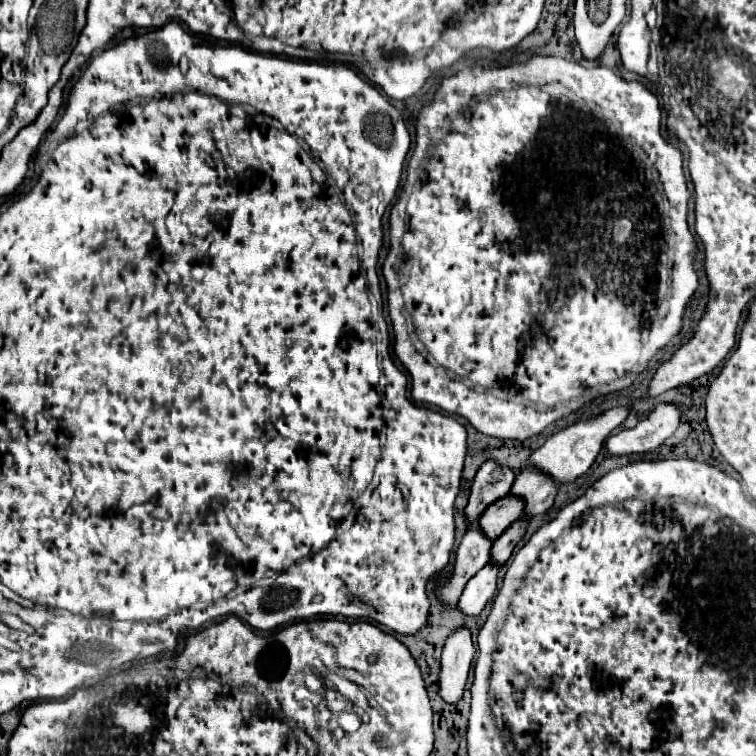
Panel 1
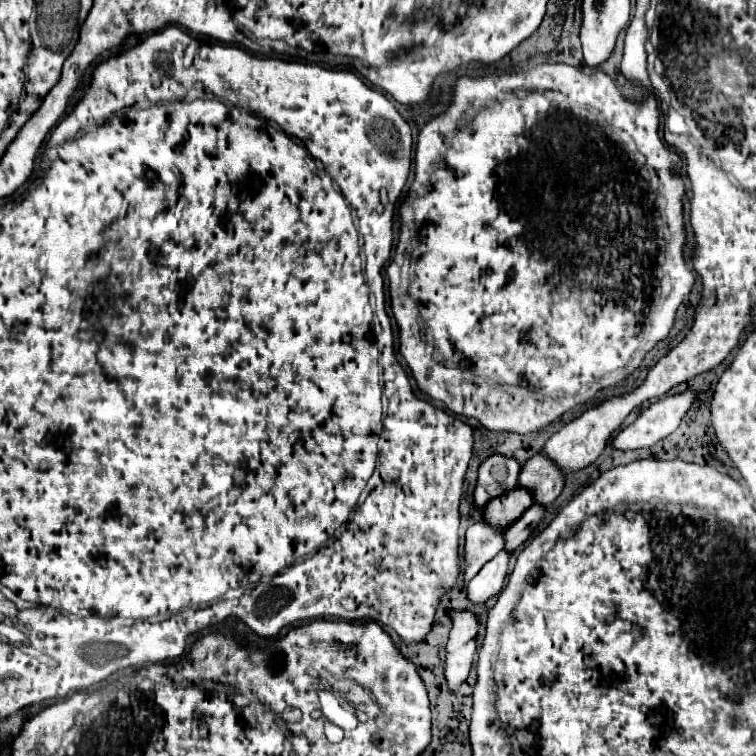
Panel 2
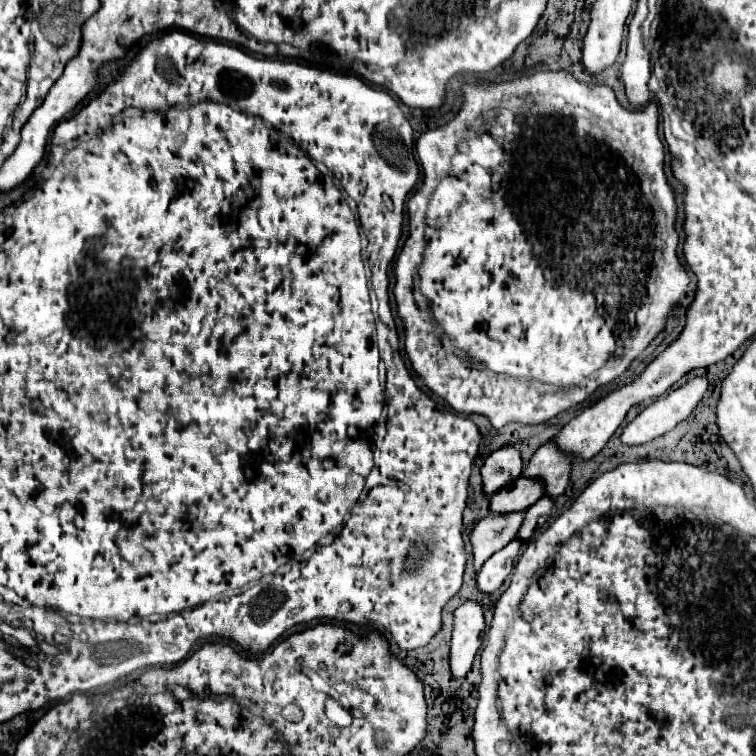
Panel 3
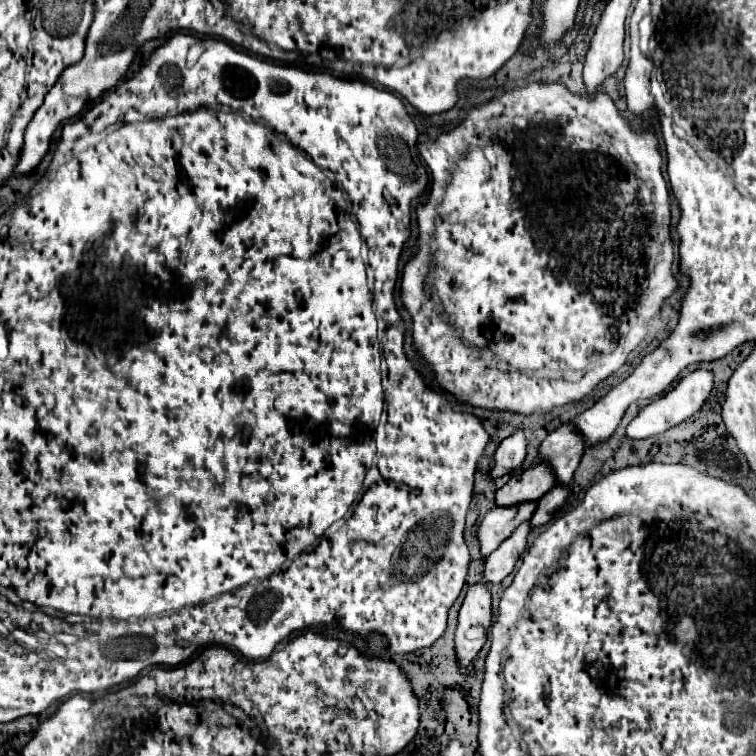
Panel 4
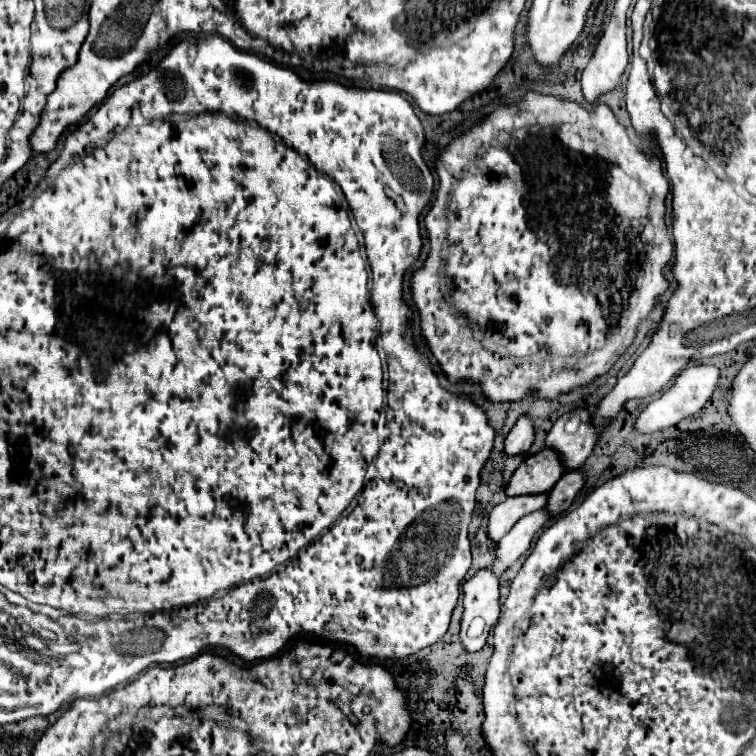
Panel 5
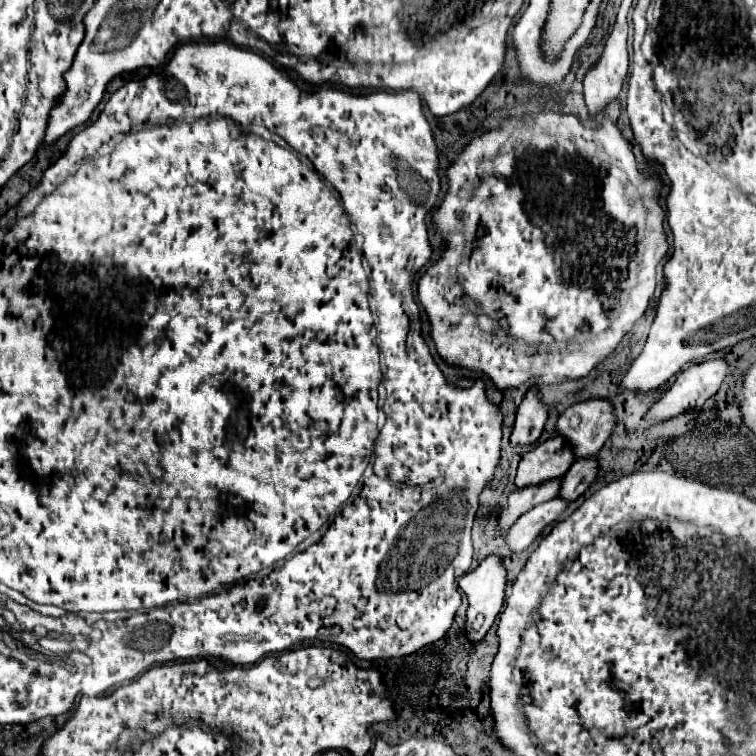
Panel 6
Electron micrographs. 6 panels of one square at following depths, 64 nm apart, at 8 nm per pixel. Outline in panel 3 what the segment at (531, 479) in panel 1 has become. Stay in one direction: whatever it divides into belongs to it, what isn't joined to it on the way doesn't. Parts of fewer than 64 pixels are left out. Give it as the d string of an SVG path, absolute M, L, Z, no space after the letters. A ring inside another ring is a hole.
M554 442L540 446L530 458L528 466L522 470L522 476L540 480L544 484L544 494L550 498L560 496L570 480L572 460L556 448Z

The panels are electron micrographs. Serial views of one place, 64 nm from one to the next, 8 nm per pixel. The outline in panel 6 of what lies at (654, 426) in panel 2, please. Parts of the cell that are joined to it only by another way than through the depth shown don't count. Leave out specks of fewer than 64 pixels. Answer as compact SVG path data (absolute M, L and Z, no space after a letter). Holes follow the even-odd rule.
M706 360L682 370L672 388L646 412L650 424L670 420L688 410L700 410L714 396L728 372L724 360Z

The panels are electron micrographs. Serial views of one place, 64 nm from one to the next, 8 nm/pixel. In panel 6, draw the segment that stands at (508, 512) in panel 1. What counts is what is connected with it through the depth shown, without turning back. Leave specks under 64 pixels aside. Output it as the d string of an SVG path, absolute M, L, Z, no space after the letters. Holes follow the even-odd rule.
M560 436L546 440L538 448L530 450L518 466L514 488L526 488L526 486L536 486L544 484L548 480L560 478L566 474L566 470L572 466L572 448L568 442Z

